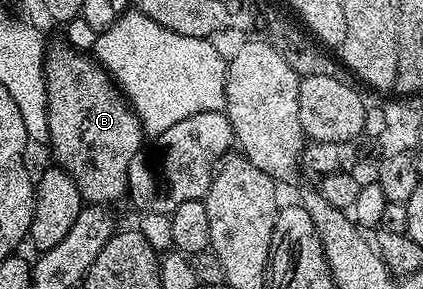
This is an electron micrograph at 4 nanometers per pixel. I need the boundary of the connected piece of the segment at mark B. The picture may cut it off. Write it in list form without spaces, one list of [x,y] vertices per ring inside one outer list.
[[[66,43],[52,44],[48,48],[43,58],[43,78],[47,88],[47,141],[55,156],[54,164],[73,179],[86,204],[111,207],[107,205],[124,200],[127,197],[129,163],[133,163],[133,155],[145,145],[143,125],[131,108],[131,102],[91,53],[79,53]]]

